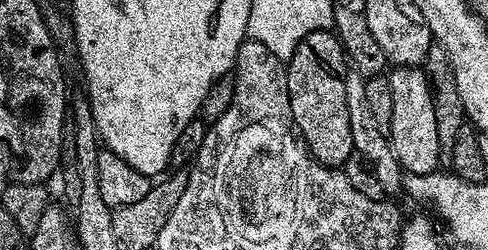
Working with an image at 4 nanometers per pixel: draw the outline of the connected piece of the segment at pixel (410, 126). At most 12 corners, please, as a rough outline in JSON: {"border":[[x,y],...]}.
{"border":[[424,68],[388,70],[389,143],[406,174],[438,172],[443,154]]}

